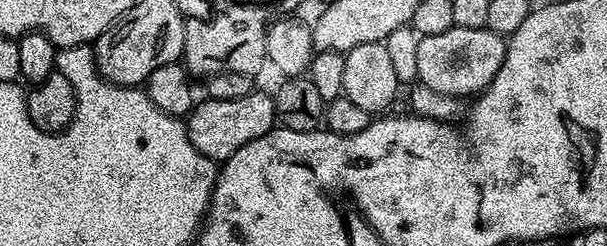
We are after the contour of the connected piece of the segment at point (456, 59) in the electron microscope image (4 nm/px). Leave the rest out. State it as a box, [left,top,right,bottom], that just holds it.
[417,25,506,99]

